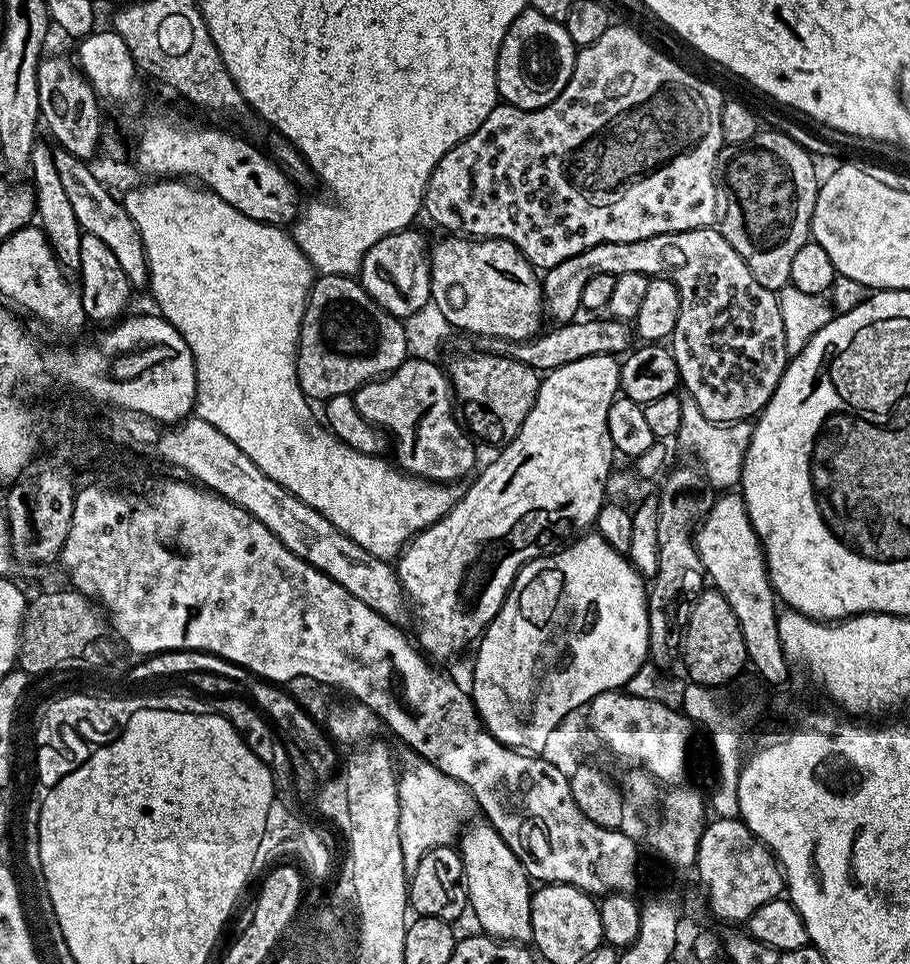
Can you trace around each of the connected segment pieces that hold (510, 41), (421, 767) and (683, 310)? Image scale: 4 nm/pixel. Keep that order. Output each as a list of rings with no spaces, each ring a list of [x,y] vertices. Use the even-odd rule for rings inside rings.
[[[530,6],[525,8],[518,18],[514,18],[514,22],[510,22],[510,30],[506,30],[506,38],[502,38],[502,46],[498,50],[496,91],[499,99],[519,108],[541,108],[554,102],[554,98],[562,94],[566,82],[570,82],[577,51],[578,45],[570,38],[561,21],[546,18],[546,14],[538,14],[538,10]]]
[[[408,754],[398,772],[398,838],[402,842],[403,869],[411,878],[422,854],[440,847],[449,847],[477,811],[470,790],[454,778],[442,774],[438,766],[422,757]]]
[[[715,227],[658,234],[654,238],[642,238],[638,242],[606,242],[558,262],[558,266],[547,269],[542,276],[544,307],[547,315],[556,319],[557,325],[571,324],[581,311],[582,286],[594,274],[616,276],[622,272],[641,272],[656,278],[661,275],[660,264],[668,264],[667,275],[676,284],[680,295],[680,313],[670,337],[674,362],[678,362],[678,374],[682,388],[698,406],[701,414],[712,424],[737,424],[740,420],[751,421],[760,415],[770,402],[782,374],[790,359],[786,330],[782,330],[780,298],[762,282],[750,274],[750,266],[726,242],[726,238]]]

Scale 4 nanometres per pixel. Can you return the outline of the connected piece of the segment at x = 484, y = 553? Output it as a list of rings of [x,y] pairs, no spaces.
[[[591,356],[590,358],[578,358],[578,362],[558,366],[553,372],[547,373],[541,379],[534,406],[530,410],[530,414],[526,414],[526,422],[522,422],[515,438],[509,444],[503,445],[497,451],[500,453],[484,469],[482,469],[483,467],[479,469],[479,472],[481,471],[480,477],[469,488],[465,487],[463,489],[458,503],[442,519],[431,524],[426,530],[422,530],[417,536],[413,536],[404,545],[403,552],[400,553],[394,564],[396,577],[400,579],[400,586],[404,590],[407,603],[411,607],[412,604],[416,607],[416,620],[420,623],[416,628],[417,634],[420,635],[420,640],[418,639],[419,647],[433,661],[441,662],[440,660],[446,659],[447,656],[462,651],[464,644],[470,643],[469,645],[471,645],[483,633],[488,623],[498,614],[498,610],[508,593],[508,588],[514,582],[521,566],[534,558],[547,556],[549,552],[555,552],[557,548],[561,547],[562,542],[571,541],[574,536],[572,527],[580,528],[576,530],[588,530],[595,525],[598,510],[606,502],[608,477],[614,471],[614,465],[612,465],[614,449],[610,438],[610,430],[608,429],[608,415],[610,414],[612,401],[616,399],[620,392],[620,366],[621,361],[616,356]]]

